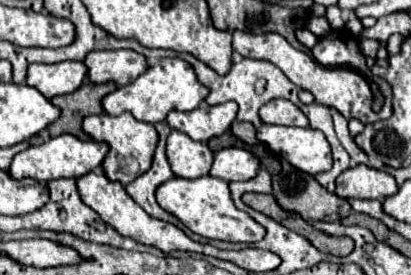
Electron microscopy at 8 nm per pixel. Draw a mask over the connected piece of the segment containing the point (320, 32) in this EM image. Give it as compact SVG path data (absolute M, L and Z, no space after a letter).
M311 17L309 23L307 23L307 29L311 33L315 33L317 37L325 37L331 31L331 27L329 27L329 23L327 23L325 17Z

